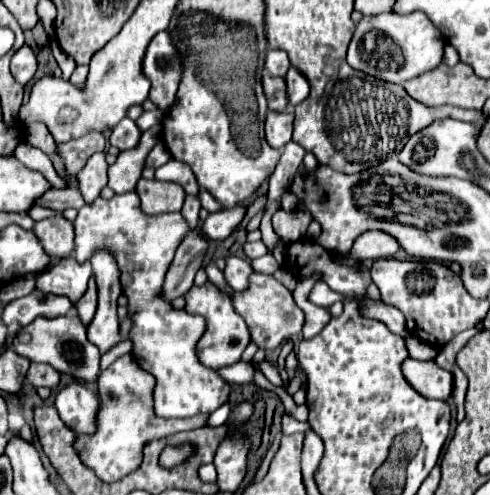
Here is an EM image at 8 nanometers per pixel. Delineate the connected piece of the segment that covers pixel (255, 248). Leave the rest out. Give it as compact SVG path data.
M260 240L260 242L246 242L246 244L244 244L244 252L246 252L246 256L248 256L250 260L254 260L254 258L264 256L268 250L266 250L264 242Z

